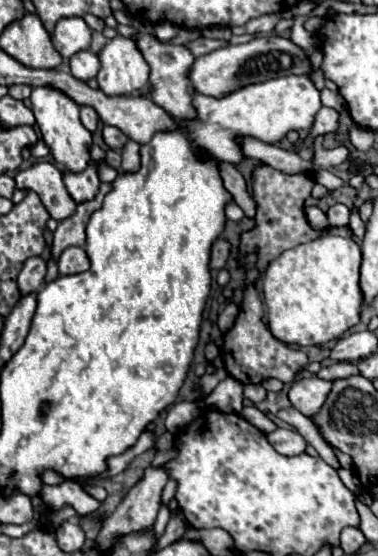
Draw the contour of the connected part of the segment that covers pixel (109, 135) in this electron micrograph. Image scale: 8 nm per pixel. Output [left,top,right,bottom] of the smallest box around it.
[103,126,127,148]

